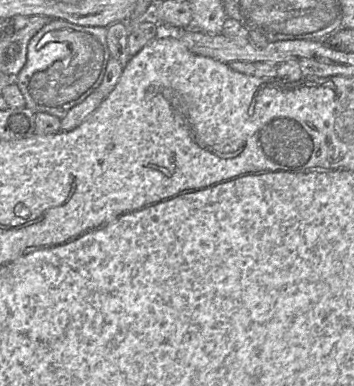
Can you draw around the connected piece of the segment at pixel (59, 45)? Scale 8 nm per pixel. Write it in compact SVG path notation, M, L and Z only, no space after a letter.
M52 18L30 39L26 63L14 77L25 99L25 107L34 113L44 112L62 118L96 90L110 58L106 36L106 27L82 26Z

